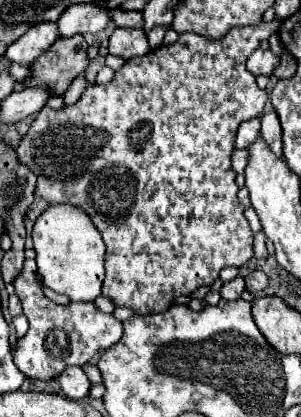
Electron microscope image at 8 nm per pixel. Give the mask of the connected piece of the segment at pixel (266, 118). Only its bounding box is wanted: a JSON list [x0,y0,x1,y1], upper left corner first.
[260,111,284,159]

